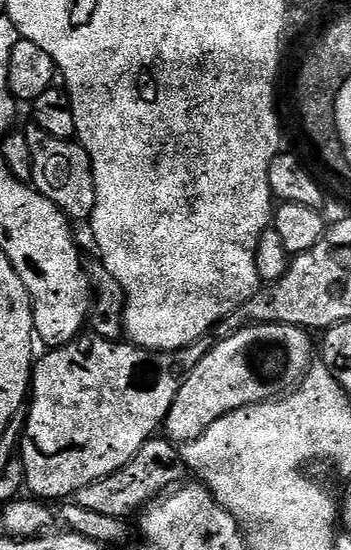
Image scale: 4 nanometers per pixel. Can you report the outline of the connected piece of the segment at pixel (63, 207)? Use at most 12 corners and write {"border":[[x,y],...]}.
{"border":[[24,129],[34,188],[70,221],[95,210],[93,163],[76,139]]}

